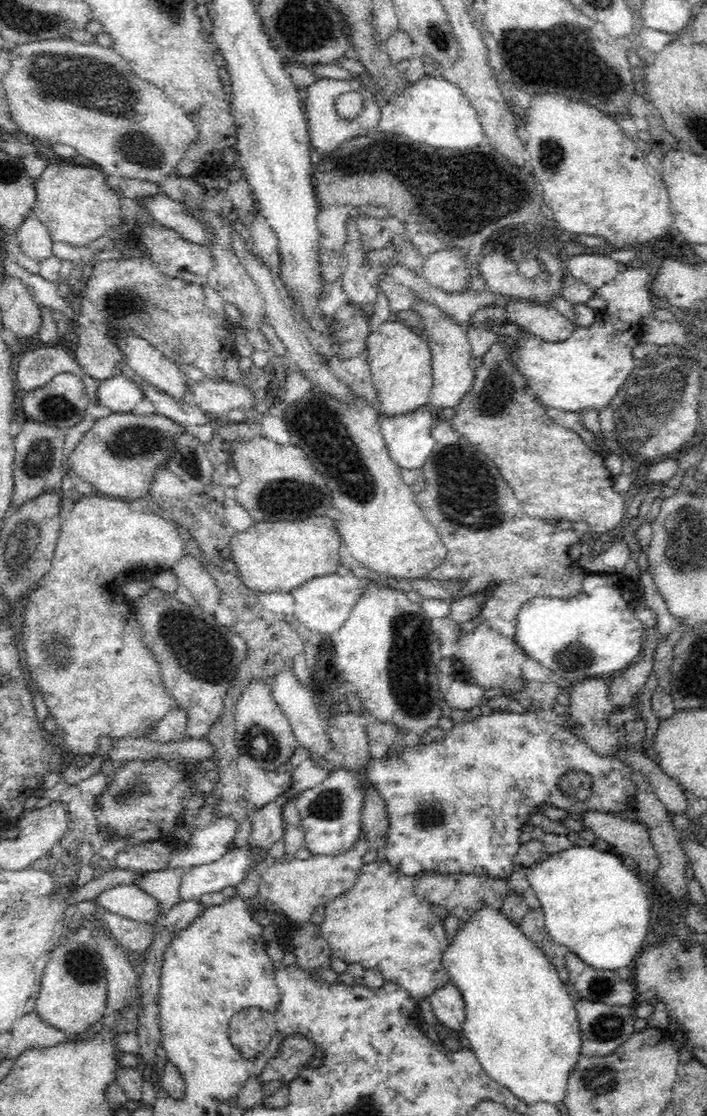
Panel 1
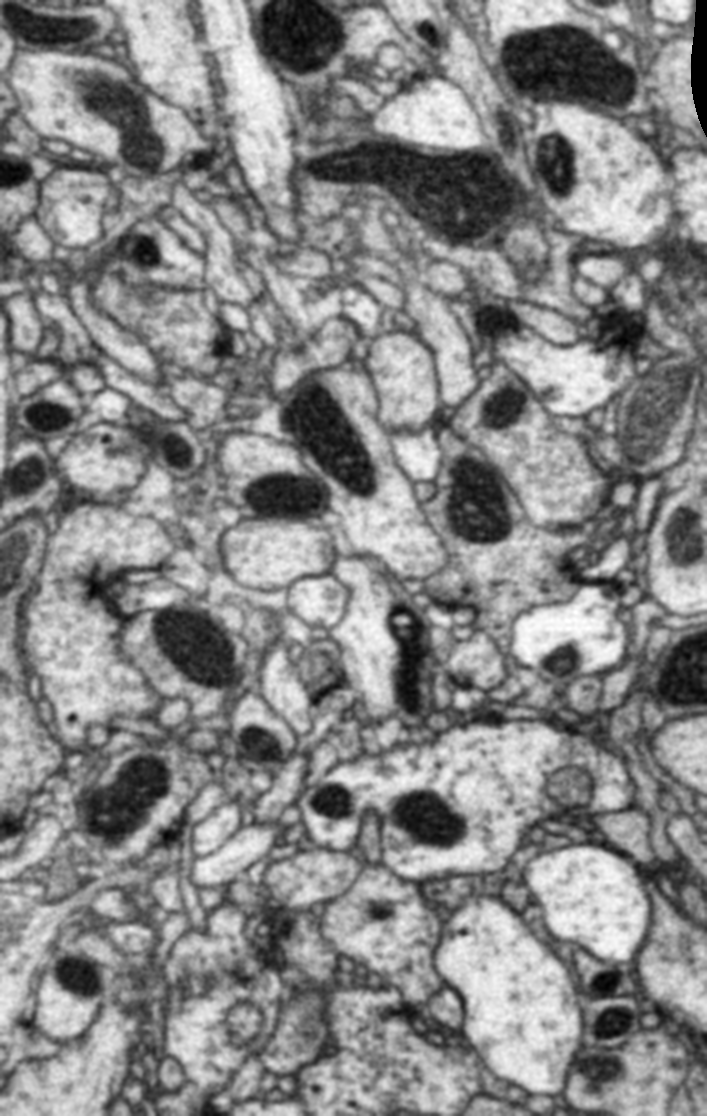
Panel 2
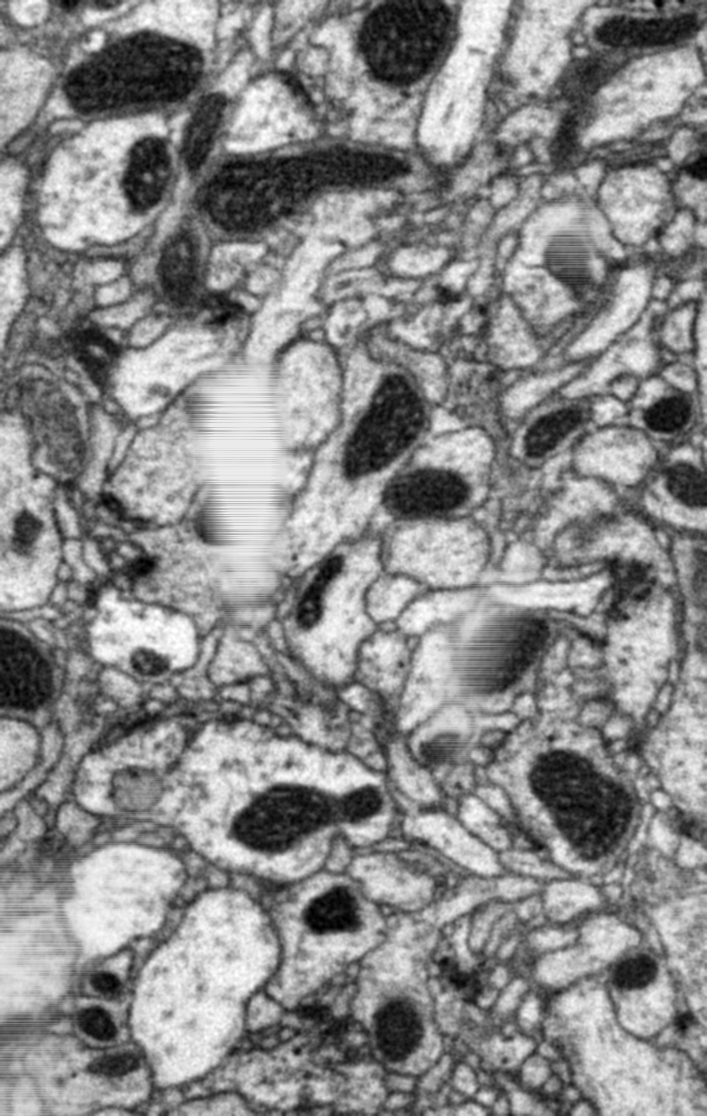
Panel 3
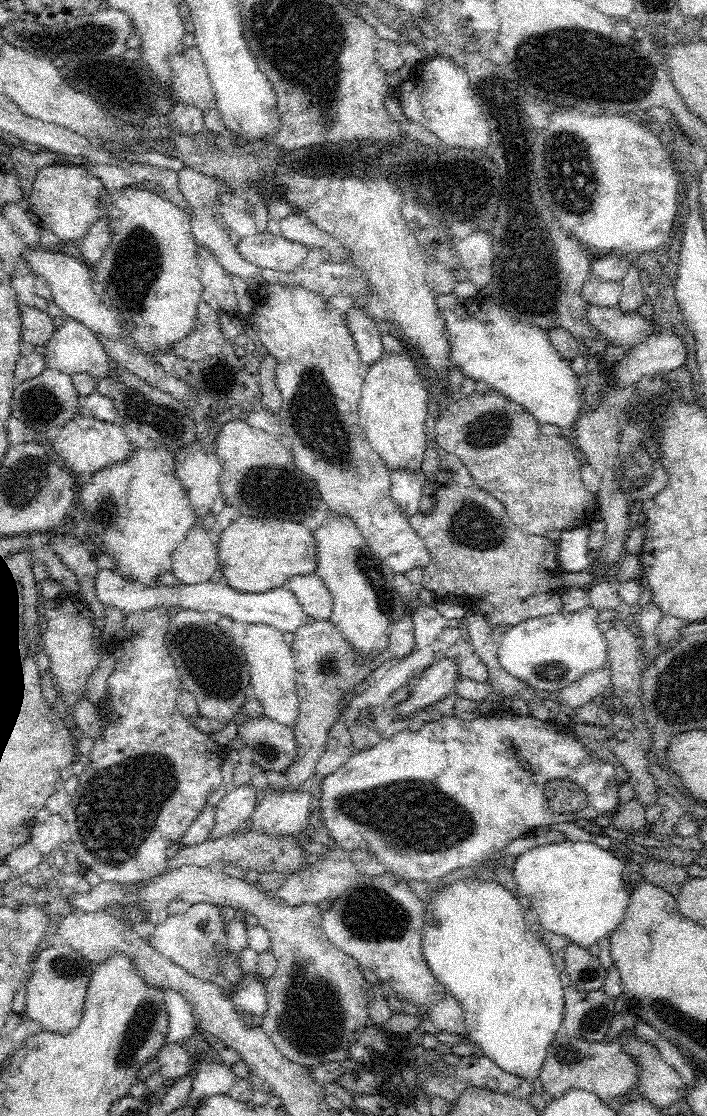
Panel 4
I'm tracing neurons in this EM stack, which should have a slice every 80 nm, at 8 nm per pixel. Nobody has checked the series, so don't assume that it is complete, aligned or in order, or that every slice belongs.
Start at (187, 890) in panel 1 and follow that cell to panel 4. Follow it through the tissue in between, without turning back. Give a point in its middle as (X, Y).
(286, 814)

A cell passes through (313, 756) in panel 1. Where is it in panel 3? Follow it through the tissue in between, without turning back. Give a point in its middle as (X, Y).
(432, 663)

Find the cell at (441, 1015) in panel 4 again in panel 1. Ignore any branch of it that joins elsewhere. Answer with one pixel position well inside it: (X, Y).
(448, 1004)

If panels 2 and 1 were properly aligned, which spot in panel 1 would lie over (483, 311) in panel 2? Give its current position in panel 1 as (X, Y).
(475, 308)

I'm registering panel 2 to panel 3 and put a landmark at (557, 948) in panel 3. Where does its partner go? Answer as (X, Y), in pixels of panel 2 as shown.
(149, 948)

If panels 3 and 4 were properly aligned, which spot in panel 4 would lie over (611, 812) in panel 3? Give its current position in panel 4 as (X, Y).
(99, 815)

